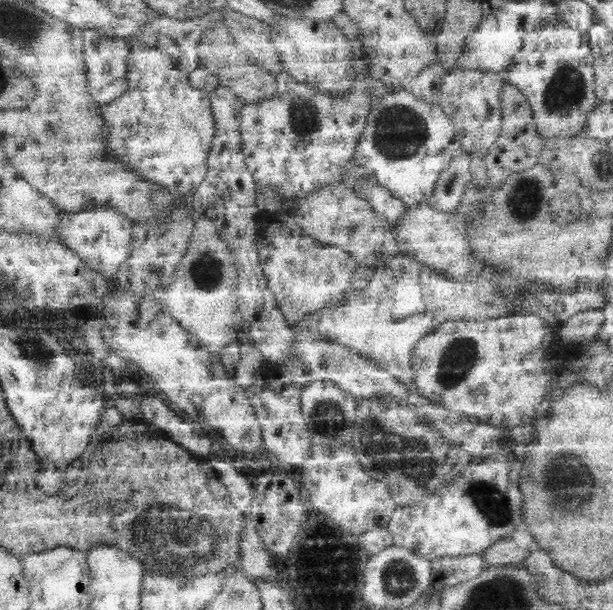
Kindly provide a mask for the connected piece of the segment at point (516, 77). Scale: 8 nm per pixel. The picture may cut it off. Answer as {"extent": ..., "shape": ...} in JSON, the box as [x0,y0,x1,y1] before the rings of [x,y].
{"extent":[508,18,597,136],"shape":[[[561,18],[542,31],[532,31],[532,37],[530,43],[528,35],[523,37],[522,51],[513,57],[508,69],[508,81],[532,103],[538,130],[544,136],[580,134],[589,111],[597,102],[589,35],[568,26]]]}

